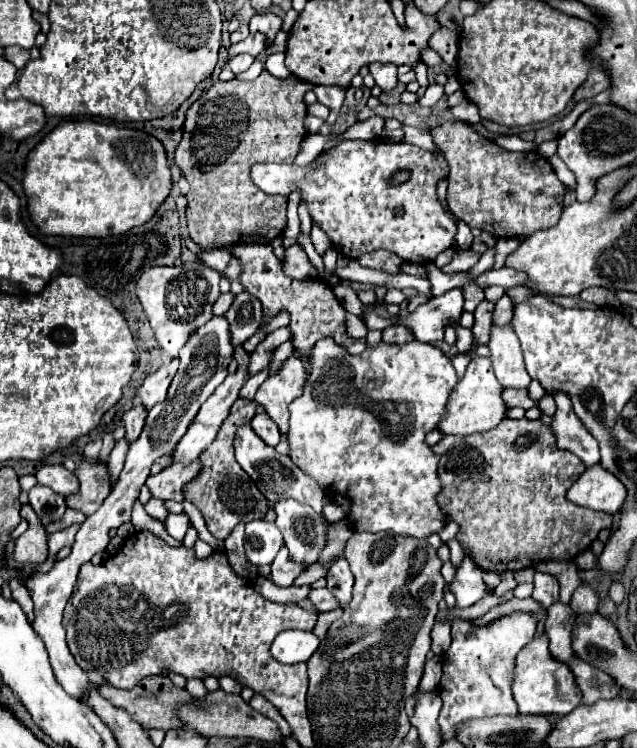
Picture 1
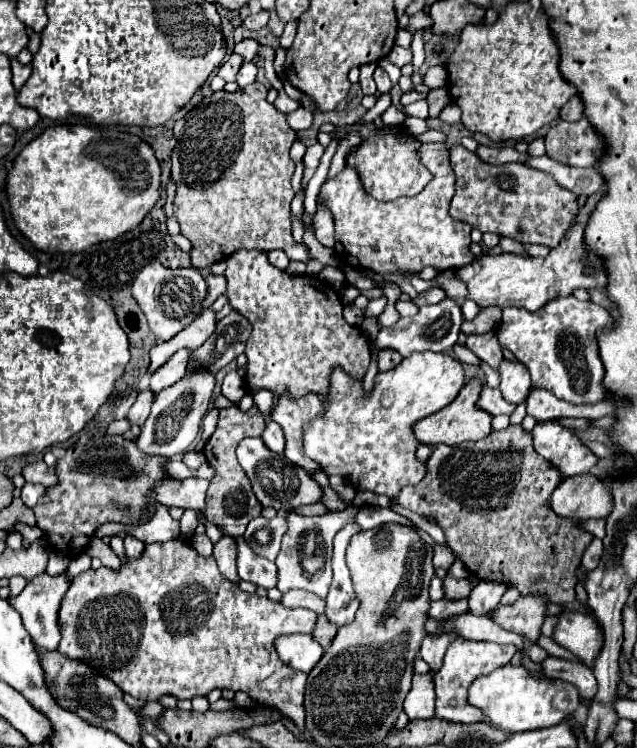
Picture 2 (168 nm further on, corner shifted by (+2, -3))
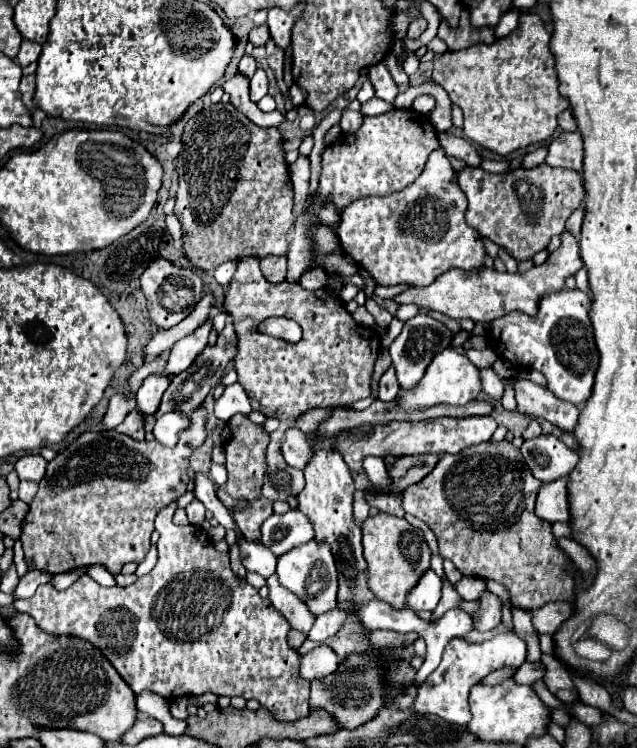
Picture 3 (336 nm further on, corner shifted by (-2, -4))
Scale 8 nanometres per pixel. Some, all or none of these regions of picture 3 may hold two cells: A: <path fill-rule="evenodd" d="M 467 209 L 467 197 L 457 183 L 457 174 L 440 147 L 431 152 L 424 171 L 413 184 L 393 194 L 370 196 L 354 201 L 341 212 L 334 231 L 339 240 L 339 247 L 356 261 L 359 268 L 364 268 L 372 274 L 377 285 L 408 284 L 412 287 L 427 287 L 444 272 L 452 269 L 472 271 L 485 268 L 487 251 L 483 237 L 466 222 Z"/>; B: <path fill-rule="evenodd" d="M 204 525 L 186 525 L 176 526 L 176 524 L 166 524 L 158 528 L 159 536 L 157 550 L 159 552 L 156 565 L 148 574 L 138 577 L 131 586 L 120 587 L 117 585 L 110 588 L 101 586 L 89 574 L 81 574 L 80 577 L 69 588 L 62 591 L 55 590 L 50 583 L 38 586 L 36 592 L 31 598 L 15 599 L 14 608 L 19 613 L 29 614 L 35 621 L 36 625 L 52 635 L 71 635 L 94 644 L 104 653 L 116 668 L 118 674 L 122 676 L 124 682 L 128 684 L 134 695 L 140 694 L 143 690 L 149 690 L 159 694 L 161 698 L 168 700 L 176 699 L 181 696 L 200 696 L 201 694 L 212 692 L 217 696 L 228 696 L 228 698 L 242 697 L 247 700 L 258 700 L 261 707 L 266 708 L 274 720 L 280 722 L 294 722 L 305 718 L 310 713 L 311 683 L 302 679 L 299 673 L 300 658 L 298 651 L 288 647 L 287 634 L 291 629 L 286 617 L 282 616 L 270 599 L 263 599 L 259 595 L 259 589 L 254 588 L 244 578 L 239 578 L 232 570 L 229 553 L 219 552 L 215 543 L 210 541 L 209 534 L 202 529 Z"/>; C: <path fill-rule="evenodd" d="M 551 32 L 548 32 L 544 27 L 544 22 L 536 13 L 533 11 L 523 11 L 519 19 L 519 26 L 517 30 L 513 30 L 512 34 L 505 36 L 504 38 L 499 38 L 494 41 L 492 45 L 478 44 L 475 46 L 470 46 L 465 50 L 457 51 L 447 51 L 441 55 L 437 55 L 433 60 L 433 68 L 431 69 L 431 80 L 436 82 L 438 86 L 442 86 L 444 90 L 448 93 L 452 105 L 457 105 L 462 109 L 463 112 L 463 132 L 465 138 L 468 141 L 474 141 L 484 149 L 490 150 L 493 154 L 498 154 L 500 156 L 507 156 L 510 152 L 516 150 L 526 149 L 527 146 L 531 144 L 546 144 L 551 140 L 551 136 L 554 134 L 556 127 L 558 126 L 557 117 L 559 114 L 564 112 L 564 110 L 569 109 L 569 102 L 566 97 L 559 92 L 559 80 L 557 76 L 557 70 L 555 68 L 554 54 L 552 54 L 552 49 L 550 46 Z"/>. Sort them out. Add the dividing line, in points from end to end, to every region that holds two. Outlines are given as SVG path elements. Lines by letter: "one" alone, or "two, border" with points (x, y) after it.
A: one
B: one
C: one

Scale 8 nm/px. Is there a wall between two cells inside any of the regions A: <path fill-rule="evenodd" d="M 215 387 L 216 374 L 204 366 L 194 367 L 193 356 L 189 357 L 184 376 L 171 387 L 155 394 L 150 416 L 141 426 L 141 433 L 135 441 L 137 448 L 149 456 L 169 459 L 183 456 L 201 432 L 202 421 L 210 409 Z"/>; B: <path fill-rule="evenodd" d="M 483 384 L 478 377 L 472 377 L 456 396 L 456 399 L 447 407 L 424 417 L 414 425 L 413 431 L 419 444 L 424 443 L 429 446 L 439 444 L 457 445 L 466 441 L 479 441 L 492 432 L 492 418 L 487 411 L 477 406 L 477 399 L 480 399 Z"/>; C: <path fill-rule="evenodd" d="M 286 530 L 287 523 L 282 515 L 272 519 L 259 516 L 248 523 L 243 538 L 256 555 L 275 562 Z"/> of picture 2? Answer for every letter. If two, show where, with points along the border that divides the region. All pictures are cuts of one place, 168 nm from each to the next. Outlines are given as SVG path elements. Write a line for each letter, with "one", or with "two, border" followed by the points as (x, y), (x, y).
A: one
B: one
C: one

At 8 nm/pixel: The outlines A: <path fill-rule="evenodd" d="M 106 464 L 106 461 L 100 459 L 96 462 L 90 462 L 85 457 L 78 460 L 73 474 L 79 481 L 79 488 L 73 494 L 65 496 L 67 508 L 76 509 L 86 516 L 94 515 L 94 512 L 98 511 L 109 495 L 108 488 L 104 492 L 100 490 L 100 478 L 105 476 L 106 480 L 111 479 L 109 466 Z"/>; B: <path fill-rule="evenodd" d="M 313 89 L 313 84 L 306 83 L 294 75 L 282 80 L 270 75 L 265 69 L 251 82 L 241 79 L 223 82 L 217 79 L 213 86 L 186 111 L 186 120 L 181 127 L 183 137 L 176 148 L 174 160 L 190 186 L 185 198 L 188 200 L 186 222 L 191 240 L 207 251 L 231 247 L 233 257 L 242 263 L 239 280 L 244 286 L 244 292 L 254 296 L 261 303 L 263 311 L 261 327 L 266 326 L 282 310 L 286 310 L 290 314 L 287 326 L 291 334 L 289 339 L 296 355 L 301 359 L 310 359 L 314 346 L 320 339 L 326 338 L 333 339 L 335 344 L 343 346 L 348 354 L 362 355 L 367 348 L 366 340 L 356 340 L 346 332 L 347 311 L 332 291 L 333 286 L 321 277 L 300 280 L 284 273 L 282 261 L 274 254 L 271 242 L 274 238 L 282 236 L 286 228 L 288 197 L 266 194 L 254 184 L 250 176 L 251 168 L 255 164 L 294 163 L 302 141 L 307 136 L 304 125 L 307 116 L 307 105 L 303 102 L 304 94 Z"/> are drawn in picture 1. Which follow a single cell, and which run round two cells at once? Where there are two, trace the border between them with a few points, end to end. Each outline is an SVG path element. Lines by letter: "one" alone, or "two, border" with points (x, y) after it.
A: one
B: two, border (270, 243), (237, 243), (231, 247)

